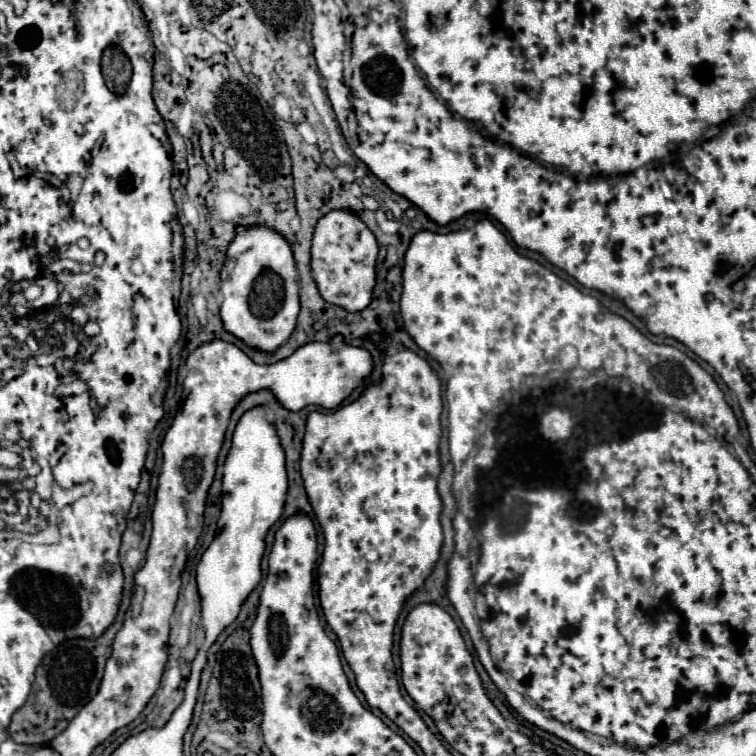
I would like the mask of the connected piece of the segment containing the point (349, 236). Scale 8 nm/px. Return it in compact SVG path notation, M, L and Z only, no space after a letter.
M331 211L319 219L311 245L311 269L321 297L351 313L363 311L371 303L375 285L375 261L379 245L369 227L349 211Z

